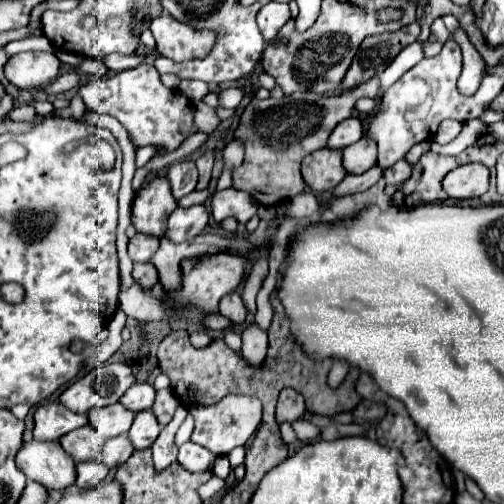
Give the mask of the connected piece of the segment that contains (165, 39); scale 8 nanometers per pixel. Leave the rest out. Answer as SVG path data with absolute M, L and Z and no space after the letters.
M168 12L152 20L150 30L156 38L156 48L160 56L166 56L174 62L186 62L194 58L204 58L216 42L216 32L196 30L172 18Z

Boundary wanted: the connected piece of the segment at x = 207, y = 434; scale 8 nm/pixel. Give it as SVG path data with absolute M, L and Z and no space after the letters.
M230 394L230 396L222 398L216 404L210 404L210 406L194 404L190 408L190 414L196 420L196 428L194 428L194 434L192 434L190 440L208 448L216 456L224 456L232 448L244 446L246 440L256 432L256 428L260 424L260 416L262 416L262 404L260 404L258 398L252 398L252 396Z

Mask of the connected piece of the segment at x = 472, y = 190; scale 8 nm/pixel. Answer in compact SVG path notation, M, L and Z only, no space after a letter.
M466 164L448 172L442 180L446 194L452 200L470 200L480 198L488 190L490 172L482 164Z

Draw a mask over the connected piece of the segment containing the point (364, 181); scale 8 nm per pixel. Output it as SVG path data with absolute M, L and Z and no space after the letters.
M370 168L368 172L360 174L360 176L346 176L334 190L332 194L334 196L346 196L346 194L358 194L358 192L364 192L368 190L370 186L374 186L380 178L382 178L382 168Z

